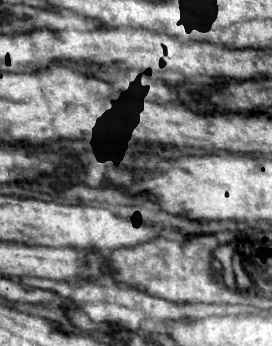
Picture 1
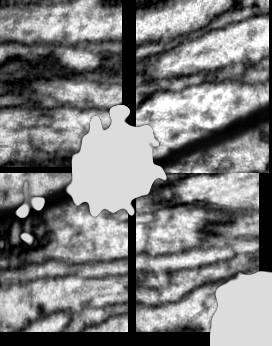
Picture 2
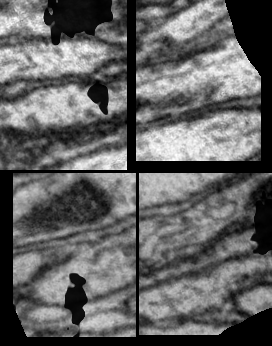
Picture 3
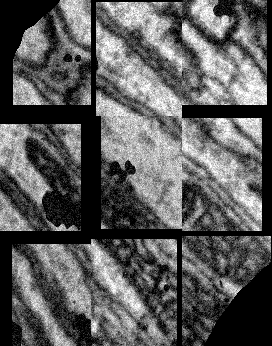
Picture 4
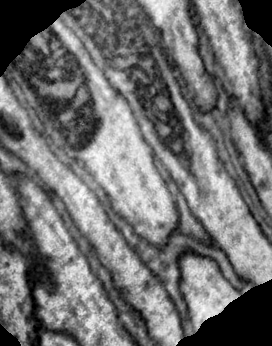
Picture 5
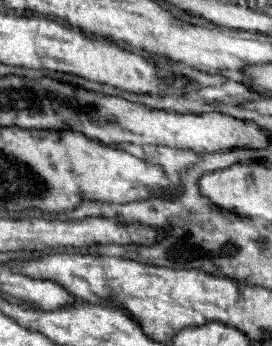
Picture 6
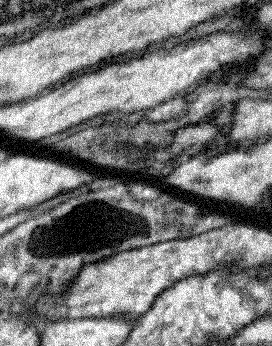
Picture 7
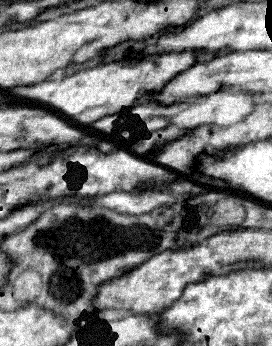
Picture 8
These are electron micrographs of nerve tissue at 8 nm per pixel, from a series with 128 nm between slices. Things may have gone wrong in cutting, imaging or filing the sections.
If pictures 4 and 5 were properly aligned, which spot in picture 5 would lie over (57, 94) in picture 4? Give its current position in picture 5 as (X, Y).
(211, 259)

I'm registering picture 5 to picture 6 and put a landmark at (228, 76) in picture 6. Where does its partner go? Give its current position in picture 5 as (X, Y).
(269, 183)

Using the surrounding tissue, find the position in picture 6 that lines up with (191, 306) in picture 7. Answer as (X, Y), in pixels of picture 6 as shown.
(85, 324)

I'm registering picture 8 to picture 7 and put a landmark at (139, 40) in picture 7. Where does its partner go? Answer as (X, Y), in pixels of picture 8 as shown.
(139, 42)

